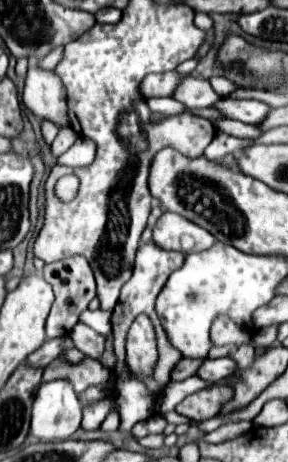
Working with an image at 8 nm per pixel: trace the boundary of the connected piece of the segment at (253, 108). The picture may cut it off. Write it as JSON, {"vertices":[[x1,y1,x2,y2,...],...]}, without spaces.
{"vertices":[[220,98,216,102,216,108,232,120,240,120,246,124,262,124,270,112,270,106,258,100,232,100,232,98]]}

